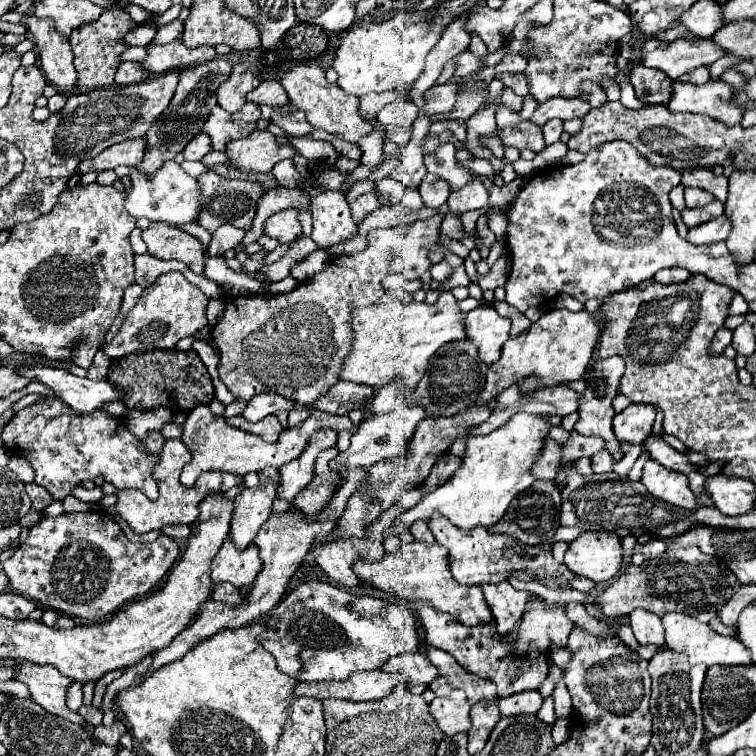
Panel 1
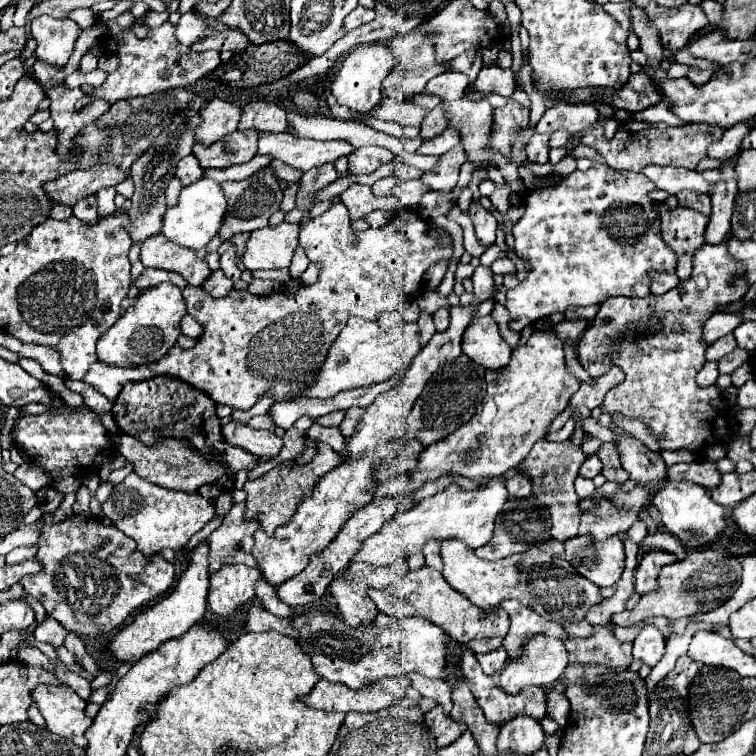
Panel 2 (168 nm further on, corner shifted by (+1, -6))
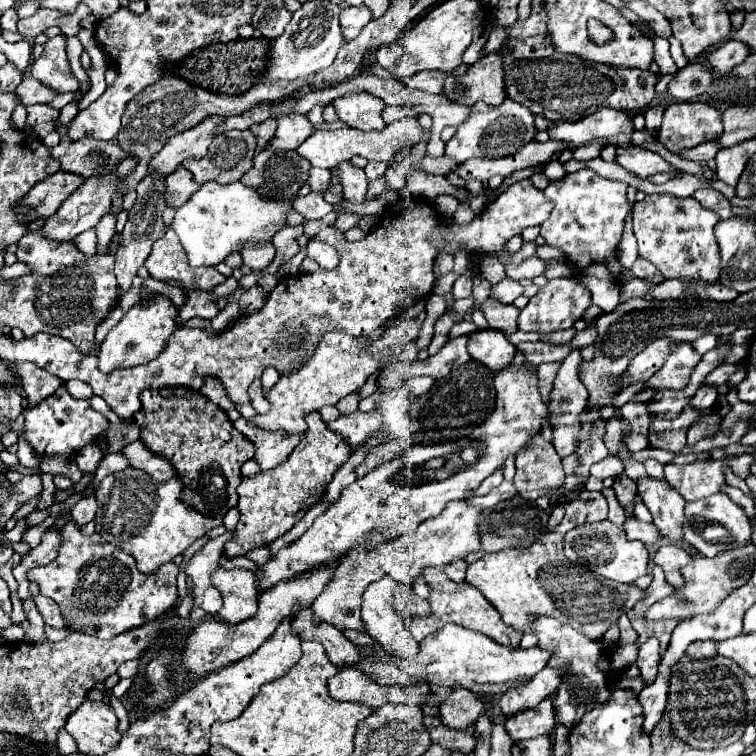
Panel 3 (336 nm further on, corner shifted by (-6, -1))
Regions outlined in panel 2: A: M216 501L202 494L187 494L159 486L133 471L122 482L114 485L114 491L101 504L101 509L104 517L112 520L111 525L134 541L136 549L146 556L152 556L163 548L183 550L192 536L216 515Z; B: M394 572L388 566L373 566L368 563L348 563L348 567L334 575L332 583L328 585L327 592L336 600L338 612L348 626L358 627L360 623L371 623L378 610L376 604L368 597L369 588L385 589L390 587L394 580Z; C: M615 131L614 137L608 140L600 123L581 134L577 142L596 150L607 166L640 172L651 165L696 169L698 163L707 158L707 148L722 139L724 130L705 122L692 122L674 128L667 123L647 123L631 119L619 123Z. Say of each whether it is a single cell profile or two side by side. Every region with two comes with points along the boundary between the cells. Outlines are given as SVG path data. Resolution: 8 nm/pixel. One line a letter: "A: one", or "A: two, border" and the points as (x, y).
A: one
B: one
C: one

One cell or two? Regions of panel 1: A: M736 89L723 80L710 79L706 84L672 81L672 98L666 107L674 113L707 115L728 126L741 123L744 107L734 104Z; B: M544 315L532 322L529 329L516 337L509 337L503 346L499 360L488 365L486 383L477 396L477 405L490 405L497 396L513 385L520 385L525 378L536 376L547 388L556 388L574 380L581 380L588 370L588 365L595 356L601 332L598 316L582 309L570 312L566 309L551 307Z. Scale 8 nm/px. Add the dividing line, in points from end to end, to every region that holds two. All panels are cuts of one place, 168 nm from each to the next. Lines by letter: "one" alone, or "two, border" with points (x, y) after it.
A: one
B: one

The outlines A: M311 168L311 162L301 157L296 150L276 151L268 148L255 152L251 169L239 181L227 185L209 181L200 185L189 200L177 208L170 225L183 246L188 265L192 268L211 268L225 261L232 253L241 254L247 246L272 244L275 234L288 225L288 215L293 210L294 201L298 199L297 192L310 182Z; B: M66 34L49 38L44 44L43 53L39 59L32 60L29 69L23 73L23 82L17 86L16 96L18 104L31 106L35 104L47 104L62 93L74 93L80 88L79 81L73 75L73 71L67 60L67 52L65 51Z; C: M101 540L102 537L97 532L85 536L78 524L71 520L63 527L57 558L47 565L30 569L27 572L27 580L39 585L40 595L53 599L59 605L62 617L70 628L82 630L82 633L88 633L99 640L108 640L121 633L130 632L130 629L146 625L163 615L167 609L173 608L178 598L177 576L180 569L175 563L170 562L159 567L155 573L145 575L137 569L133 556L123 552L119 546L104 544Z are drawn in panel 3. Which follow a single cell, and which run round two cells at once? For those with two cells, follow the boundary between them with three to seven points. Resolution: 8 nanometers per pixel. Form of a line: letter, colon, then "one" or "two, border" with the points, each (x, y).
A: two, border (240, 179), (242, 182), (254, 186), (265, 195), (289, 196), (296, 194)
B: two, border (27, 70), (32, 76), (57, 94)
C: one

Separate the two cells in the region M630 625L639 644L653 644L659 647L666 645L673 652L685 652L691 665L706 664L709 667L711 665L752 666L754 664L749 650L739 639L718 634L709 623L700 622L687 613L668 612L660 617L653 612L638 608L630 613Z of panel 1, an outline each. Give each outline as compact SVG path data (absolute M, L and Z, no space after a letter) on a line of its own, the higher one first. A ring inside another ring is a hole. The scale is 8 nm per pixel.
M638 608L630 613L630 625L639 644L664 646L665 635L662 617Z
M668 612L662 617L662 623L665 645L670 647L673 652L685 652L691 665L706 664L709 667L711 665L752 666L754 664L749 650L745 648L739 639L718 634L711 628L709 623L700 622L692 615Z

